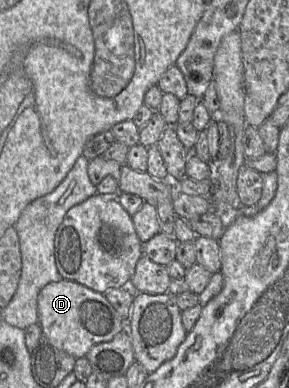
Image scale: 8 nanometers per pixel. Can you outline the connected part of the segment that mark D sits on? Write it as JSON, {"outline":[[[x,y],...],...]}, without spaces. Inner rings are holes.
{"outline":[[[71,280],[44,286],[38,294],[37,308],[42,336],[75,359],[85,357],[94,345],[111,341],[126,328],[104,294]]]}

